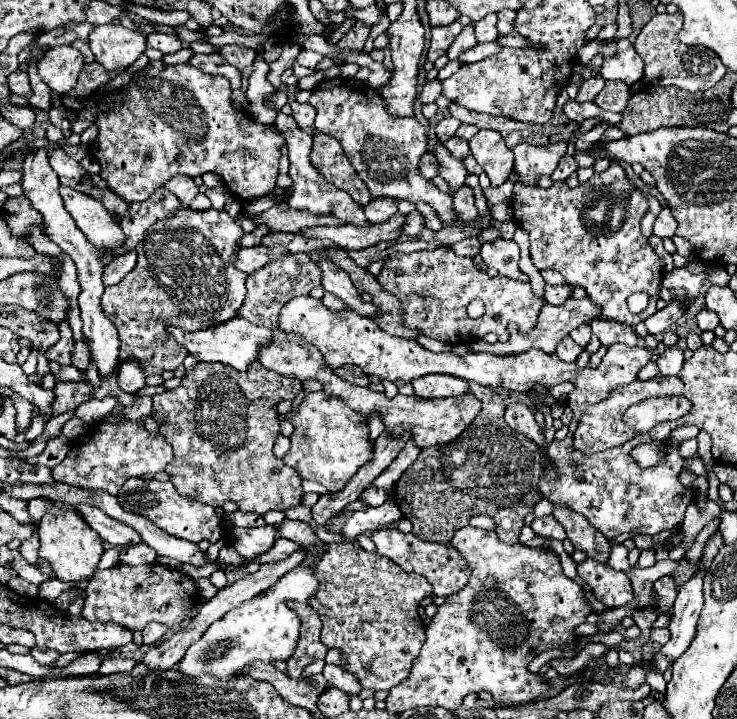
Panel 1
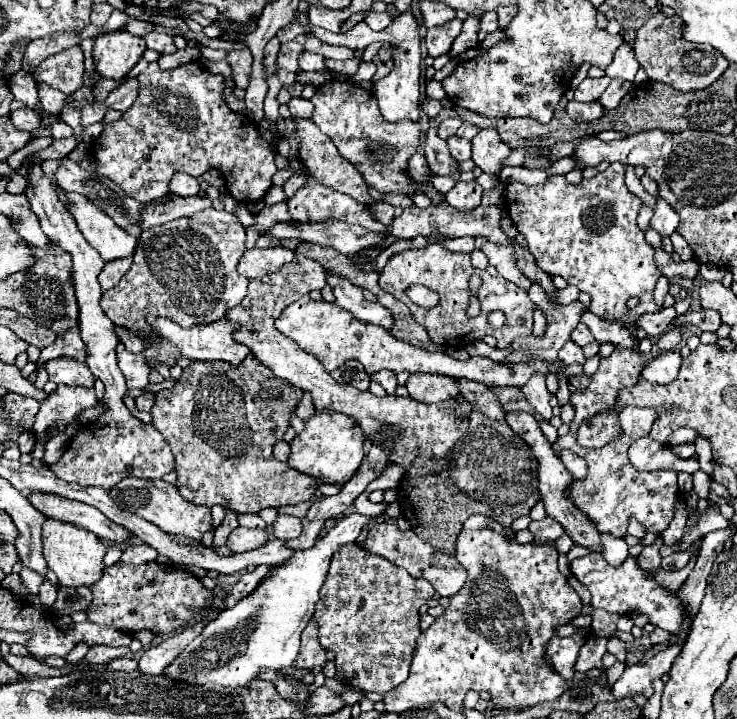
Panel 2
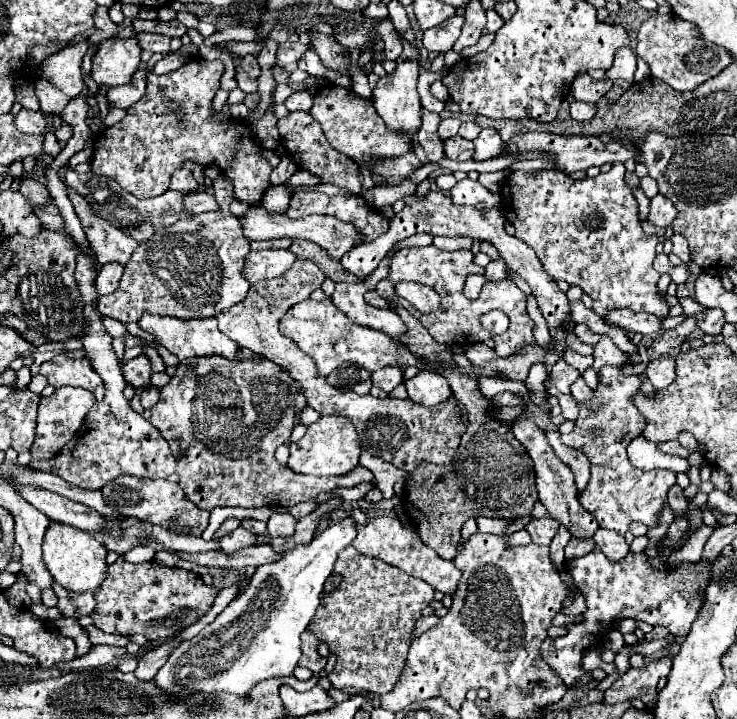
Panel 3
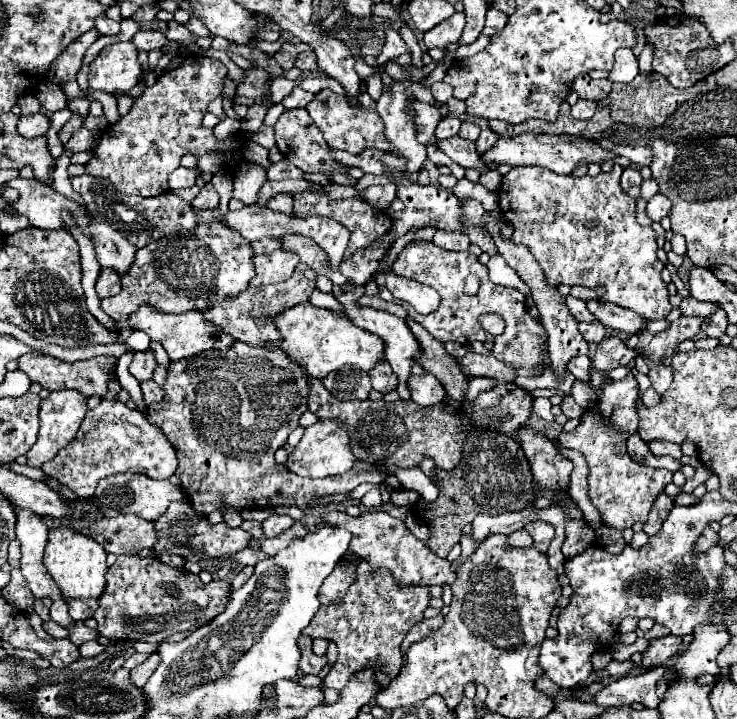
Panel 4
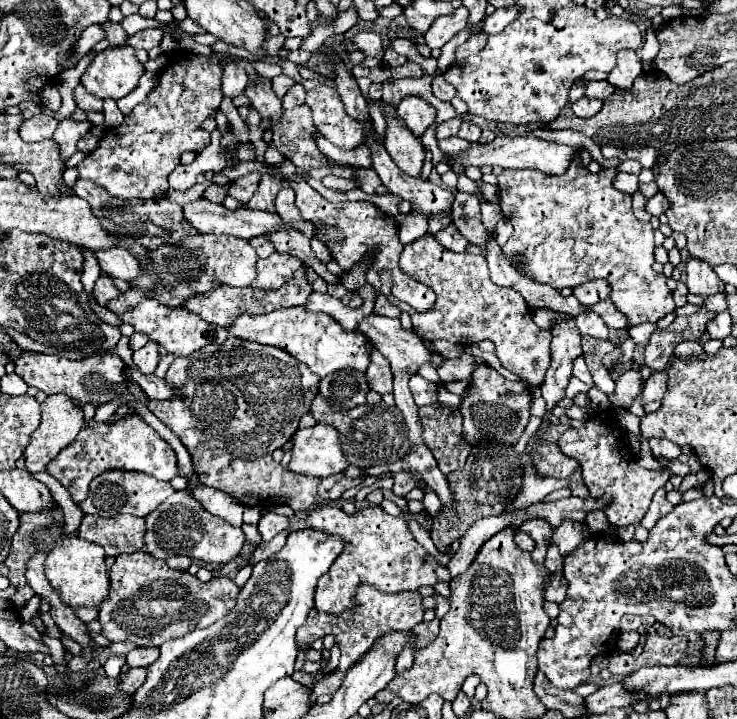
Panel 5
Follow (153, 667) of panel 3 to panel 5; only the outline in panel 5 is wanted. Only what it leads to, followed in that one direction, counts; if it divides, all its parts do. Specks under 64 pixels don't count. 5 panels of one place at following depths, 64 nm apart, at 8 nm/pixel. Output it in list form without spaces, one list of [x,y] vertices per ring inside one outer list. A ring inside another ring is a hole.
[[[132,668],[124,674],[124,680],[120,680],[120,690],[124,692],[136,692],[136,688],[140,688],[146,680],[146,668]]]

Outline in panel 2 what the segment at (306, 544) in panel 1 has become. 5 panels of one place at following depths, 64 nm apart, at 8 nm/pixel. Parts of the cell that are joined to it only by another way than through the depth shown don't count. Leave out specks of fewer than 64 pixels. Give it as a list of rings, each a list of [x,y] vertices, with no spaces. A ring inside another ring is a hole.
[[[280,514],[278,520],[274,522],[272,526],[272,532],[276,538],[280,540],[292,540],[292,538],[298,538],[300,532],[302,532],[302,522],[294,516],[284,516]]]

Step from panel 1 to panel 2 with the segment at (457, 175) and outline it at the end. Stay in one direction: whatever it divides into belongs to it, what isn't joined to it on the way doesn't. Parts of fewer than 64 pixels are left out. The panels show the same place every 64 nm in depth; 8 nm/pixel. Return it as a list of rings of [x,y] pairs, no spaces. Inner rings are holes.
[[[430,120],[430,130],[428,130],[428,138],[424,142],[424,154],[428,158],[428,164],[430,164],[430,170],[438,176],[452,176],[456,182],[460,180],[460,166],[456,160],[452,160],[450,152],[448,152],[448,146],[446,146],[446,140],[442,140],[438,134],[436,134],[436,126],[438,122],[436,120]]]

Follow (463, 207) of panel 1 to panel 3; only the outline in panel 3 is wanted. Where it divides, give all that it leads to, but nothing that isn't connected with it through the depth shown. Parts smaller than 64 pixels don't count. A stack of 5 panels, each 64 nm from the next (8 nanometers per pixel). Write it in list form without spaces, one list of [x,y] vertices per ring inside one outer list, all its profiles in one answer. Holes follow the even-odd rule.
[[[460,180],[452,190],[450,190],[450,198],[454,204],[462,204],[462,206],[476,206],[476,204],[484,204],[486,208],[494,206],[500,202],[500,198],[492,192],[488,192],[480,182],[474,180]]]

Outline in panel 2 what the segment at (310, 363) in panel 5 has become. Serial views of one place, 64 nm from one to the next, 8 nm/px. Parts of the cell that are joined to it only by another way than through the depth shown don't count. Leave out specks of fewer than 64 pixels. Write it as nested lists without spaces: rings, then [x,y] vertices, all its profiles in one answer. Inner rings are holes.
[[[302,296],[294,304],[290,304],[282,310],[280,332],[286,334],[288,338],[292,338],[300,348],[306,348],[306,352],[310,352],[318,360],[322,360],[322,364],[328,372],[340,368],[348,360],[358,360],[364,366],[368,376],[376,374],[380,370],[390,370],[394,374],[408,370],[410,374],[422,374],[422,372],[424,374],[446,374],[452,378],[466,378],[466,380],[474,380],[474,382],[482,382],[486,386],[498,386],[498,388],[504,388],[504,386],[522,388],[532,378],[534,372],[542,374],[542,376],[548,376],[548,372],[558,376],[564,368],[564,364],[560,360],[544,362],[540,358],[532,358],[530,362],[518,362],[518,364],[500,364],[486,356],[456,360],[446,352],[430,352],[430,350],[422,350],[412,344],[406,344],[404,340],[396,340],[382,326],[360,322],[344,308],[340,308],[336,304],[328,304],[324,300],[316,302],[310,296]]]

